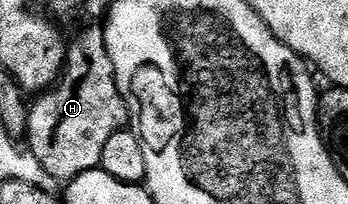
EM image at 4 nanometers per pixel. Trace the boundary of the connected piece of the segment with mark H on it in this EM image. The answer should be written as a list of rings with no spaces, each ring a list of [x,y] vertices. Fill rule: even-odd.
[[[103,27],[88,28],[80,32],[68,45],[68,57],[64,59],[64,71],[60,79],[46,92],[39,93],[28,109],[28,134],[26,148],[42,162],[42,170],[56,180],[67,182],[86,174],[92,168],[100,167],[102,150],[106,150],[106,142],[114,138],[114,134],[125,131],[129,123],[128,107],[124,96],[118,90],[114,62],[110,58],[110,50],[106,46]]]

